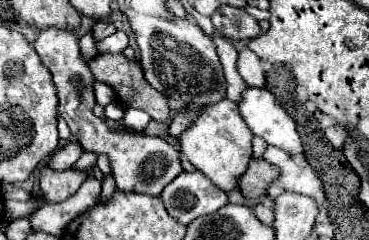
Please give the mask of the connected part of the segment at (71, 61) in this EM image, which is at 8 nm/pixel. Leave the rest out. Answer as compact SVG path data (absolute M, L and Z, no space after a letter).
M45 28L39 30L37 40L33 42L33 48L37 50L43 64L51 70L53 82L59 90L59 114L65 118L67 126L71 128L71 134L75 140L83 146L83 150L91 150L95 154L105 154L111 162L111 172L117 182L117 188L123 192L141 192L149 196L159 196L161 190L177 178L177 174L183 170L179 152L175 146L171 146L165 138L153 138L153 136L129 136L113 132L105 122L99 122L99 118L93 114L95 94L93 84L95 78L91 78L89 64L81 56L79 38L75 30L61 30L61 28Z

